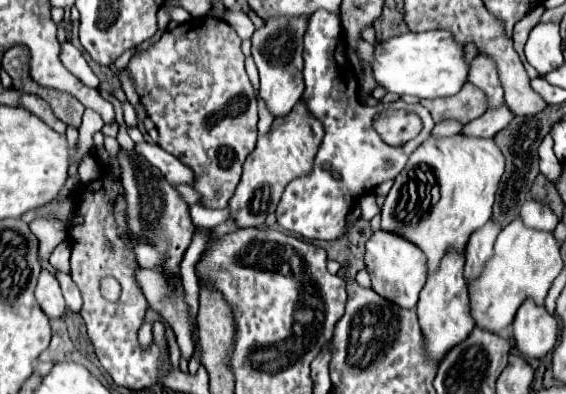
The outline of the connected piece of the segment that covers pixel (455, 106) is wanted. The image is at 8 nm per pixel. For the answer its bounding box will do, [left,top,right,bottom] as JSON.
[421,82,487,124]

